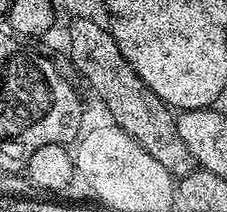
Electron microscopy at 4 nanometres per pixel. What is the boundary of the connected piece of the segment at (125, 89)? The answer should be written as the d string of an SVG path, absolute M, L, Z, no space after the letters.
M76 19L71 23L73 25L68 33L68 53L72 56L72 65L80 72L81 79L92 88L93 95L104 104L105 111L112 116L109 117L111 124L126 131L126 135L135 139L153 159L158 159L158 163L162 163L168 173L186 176L192 172L192 156L186 143L180 141L173 118L156 117L156 96L144 86L134 67L126 63L111 32L100 21Z

